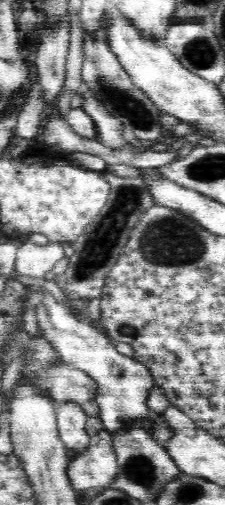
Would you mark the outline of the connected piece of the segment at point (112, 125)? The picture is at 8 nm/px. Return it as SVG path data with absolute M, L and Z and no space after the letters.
M82 86L81 97L83 103L81 108L92 118L98 126L96 139L100 144L112 150L128 149L128 136L125 136L123 125L114 116L110 116L98 98L94 97L92 90Z

